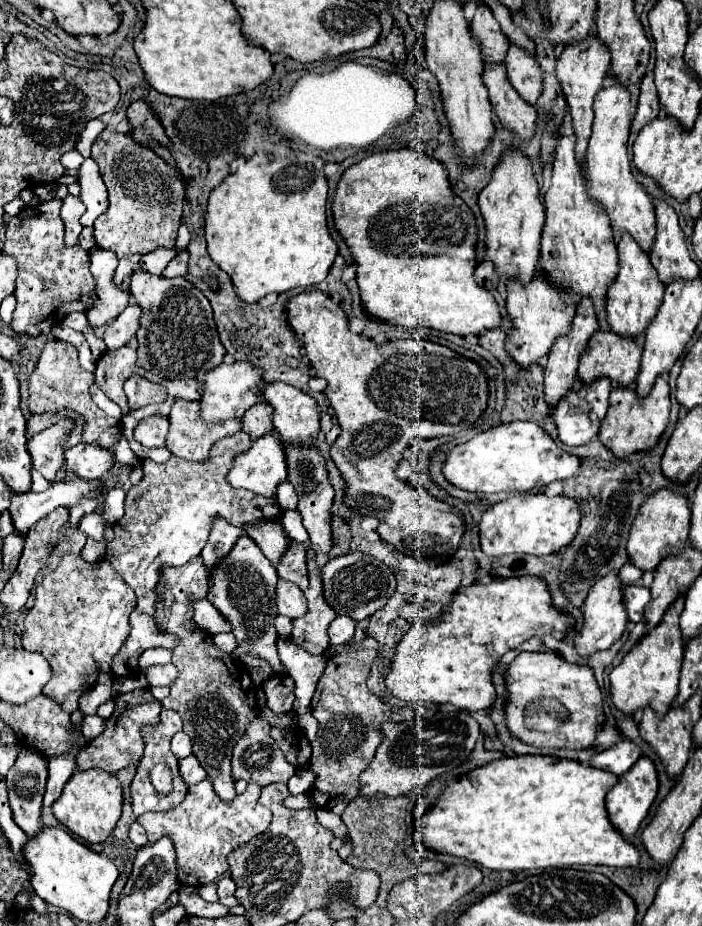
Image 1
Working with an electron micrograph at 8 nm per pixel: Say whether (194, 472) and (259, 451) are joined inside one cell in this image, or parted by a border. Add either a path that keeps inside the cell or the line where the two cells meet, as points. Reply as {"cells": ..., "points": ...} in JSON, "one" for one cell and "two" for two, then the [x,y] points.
{"cells":"two","points":[[254,440],[249,449],[235,455],[233,466],[227,473],[226,480],[235,489],[244,489],[255,494]]}

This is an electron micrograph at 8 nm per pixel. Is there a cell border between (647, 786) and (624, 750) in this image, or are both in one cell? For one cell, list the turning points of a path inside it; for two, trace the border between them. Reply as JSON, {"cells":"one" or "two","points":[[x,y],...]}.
{"cells":"two","points":[[618,778],[620,776],[623,776],[623,773],[627,773],[627,771],[642,756]]}

